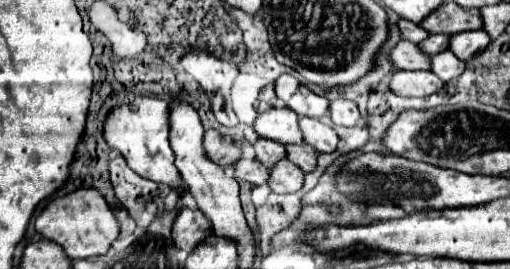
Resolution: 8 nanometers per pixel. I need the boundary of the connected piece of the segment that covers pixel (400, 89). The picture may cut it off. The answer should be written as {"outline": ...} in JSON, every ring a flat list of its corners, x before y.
{"outline":[[430,70,394,72,390,80,390,90,398,96,430,96,442,88,442,80]]}

